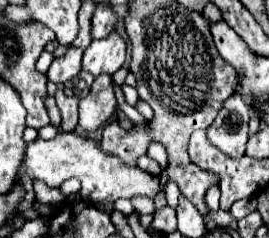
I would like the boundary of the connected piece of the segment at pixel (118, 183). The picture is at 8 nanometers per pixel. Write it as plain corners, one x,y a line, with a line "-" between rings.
58,133
54,139
44,141
44,139
36,139
32,143
28,143
28,153
26,153
26,161
24,161
24,169
20,171
18,179
22,177
22,173
28,173
30,179
40,179
50,187
60,187
66,179
76,177
82,183
82,193
86,195
86,203
100,203
100,201
116,201
116,199
132,199
132,197
148,197
154,199
160,193
160,175
152,175
142,171
138,165
126,165
124,161
120,161
118,157
112,157
108,153
104,153
100,149
100,143
88,135
82,133

